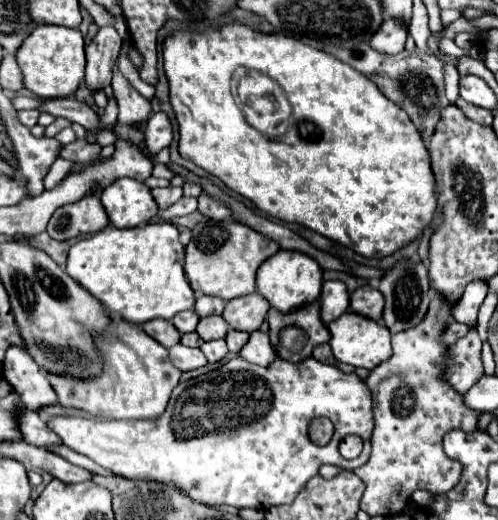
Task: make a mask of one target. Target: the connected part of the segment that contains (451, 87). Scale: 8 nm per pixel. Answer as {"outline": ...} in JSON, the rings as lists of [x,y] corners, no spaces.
{"outline":[[[438,57],[438,59],[444,63],[444,85],[446,85],[446,97],[448,97],[448,101],[454,105],[454,103],[456,103],[456,97],[460,97],[460,95],[458,95],[458,81],[460,81],[458,71],[456,71],[456,67],[454,67],[452,63],[446,63],[442,57]]]}

